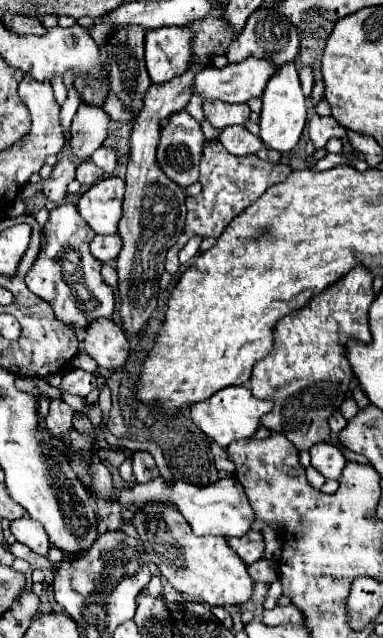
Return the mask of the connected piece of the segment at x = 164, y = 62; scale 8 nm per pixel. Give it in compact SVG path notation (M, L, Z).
M159 28L145 34L145 62L153 84L181 76L191 60L191 32L187 28Z

